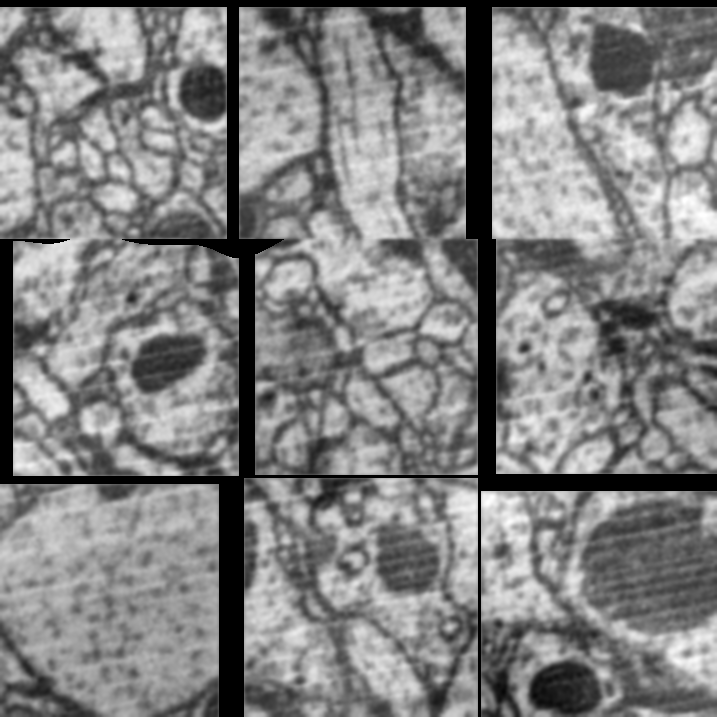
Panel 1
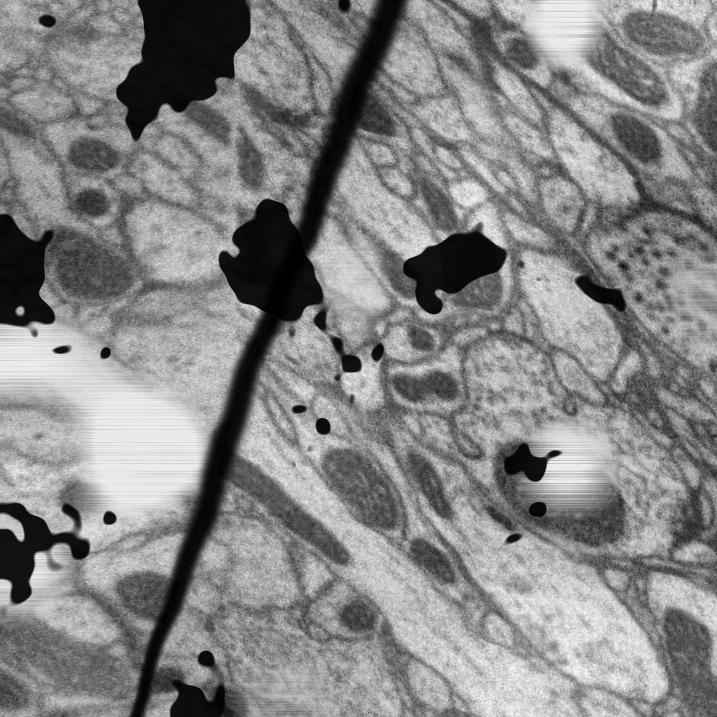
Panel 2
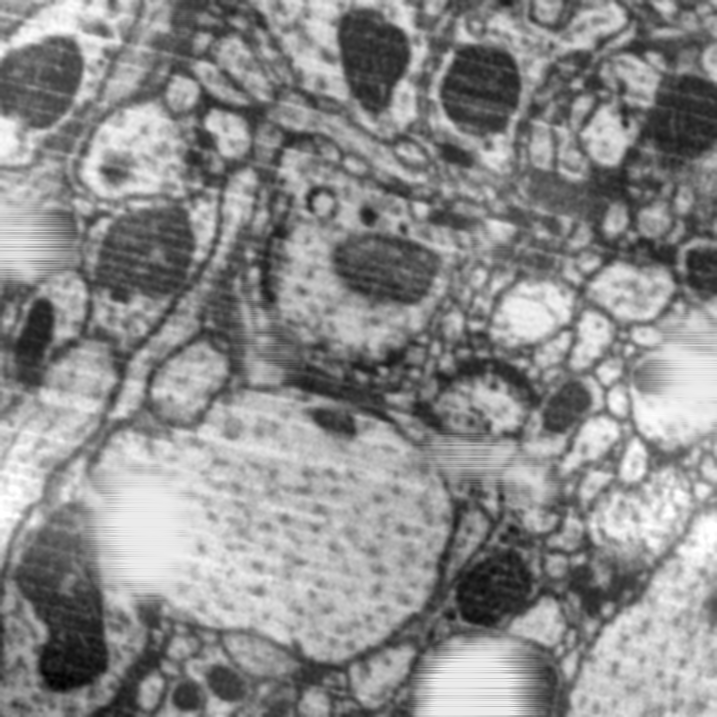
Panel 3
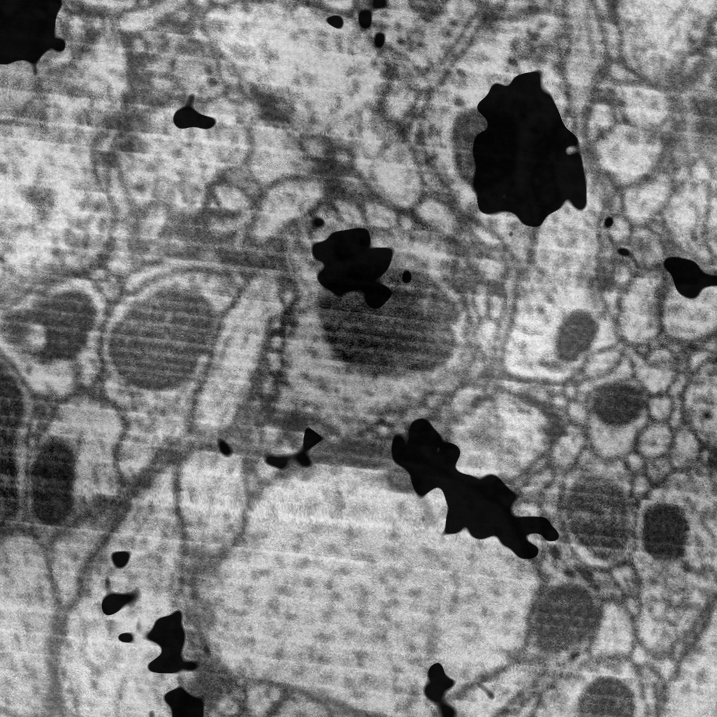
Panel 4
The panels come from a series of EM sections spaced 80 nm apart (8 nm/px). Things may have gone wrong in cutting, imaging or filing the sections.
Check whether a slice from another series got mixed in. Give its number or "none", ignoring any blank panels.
2

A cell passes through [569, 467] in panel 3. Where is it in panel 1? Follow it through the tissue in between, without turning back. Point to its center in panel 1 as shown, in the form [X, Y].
[112, 197]

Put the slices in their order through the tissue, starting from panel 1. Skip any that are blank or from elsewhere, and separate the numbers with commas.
1, 4, 3

